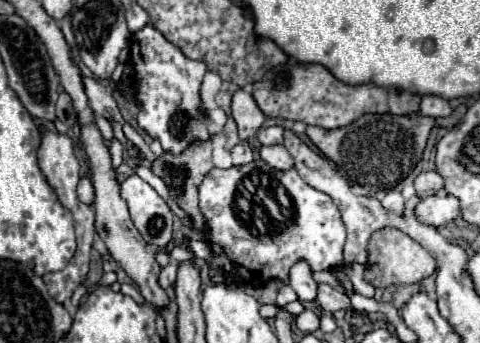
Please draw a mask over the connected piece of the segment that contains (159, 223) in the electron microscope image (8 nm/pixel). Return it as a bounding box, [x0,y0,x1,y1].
[121,175,173,249]

